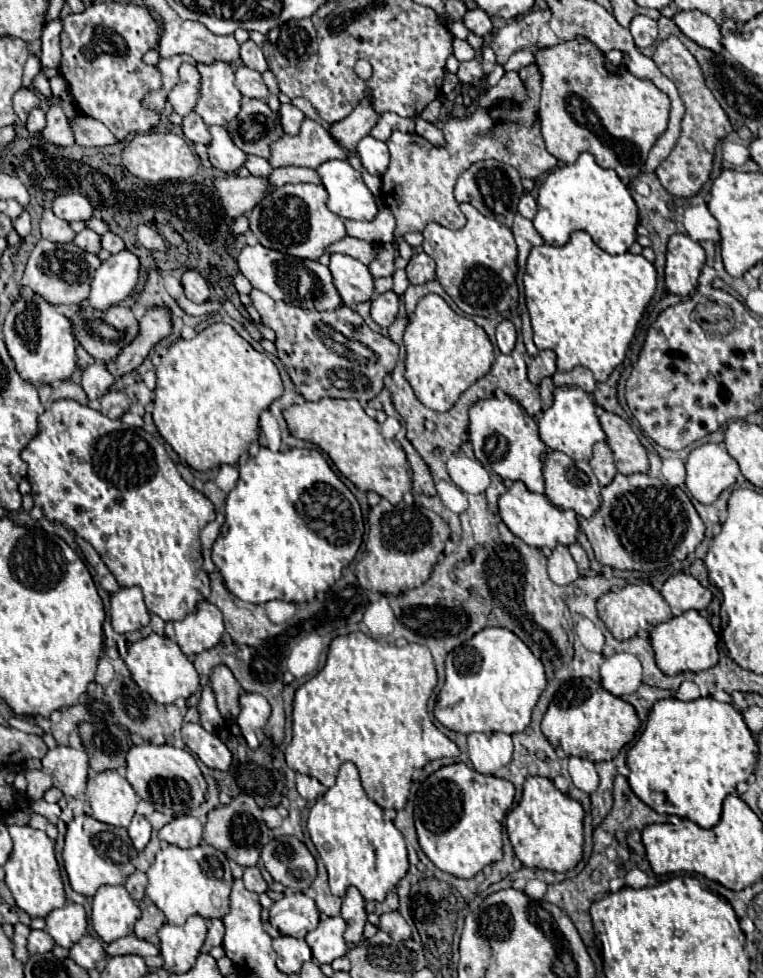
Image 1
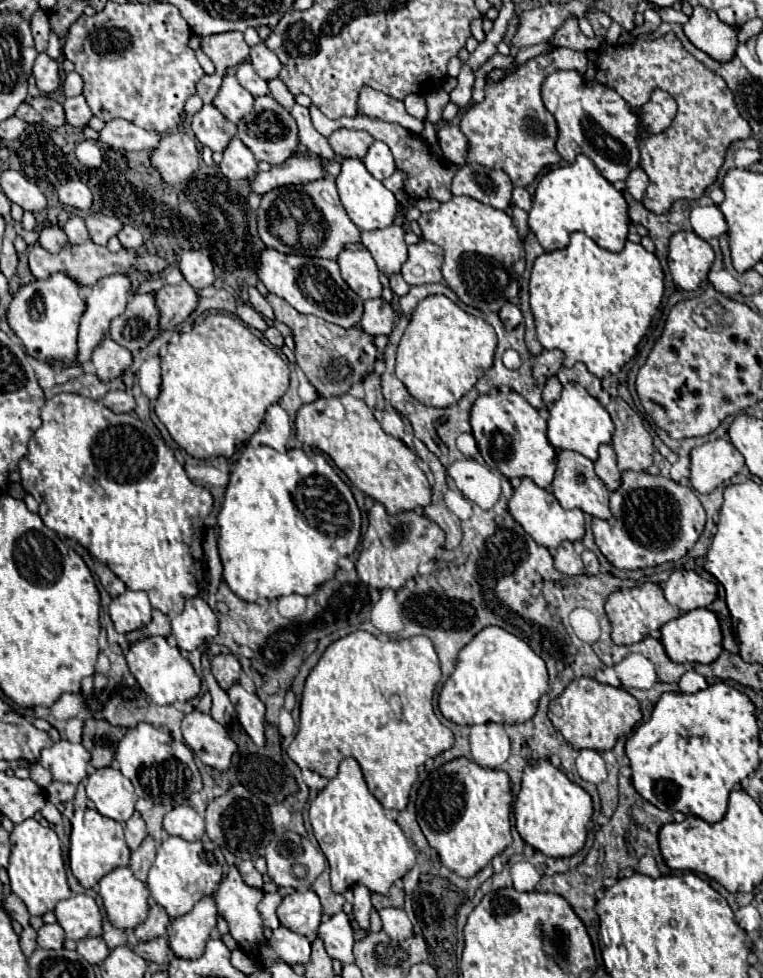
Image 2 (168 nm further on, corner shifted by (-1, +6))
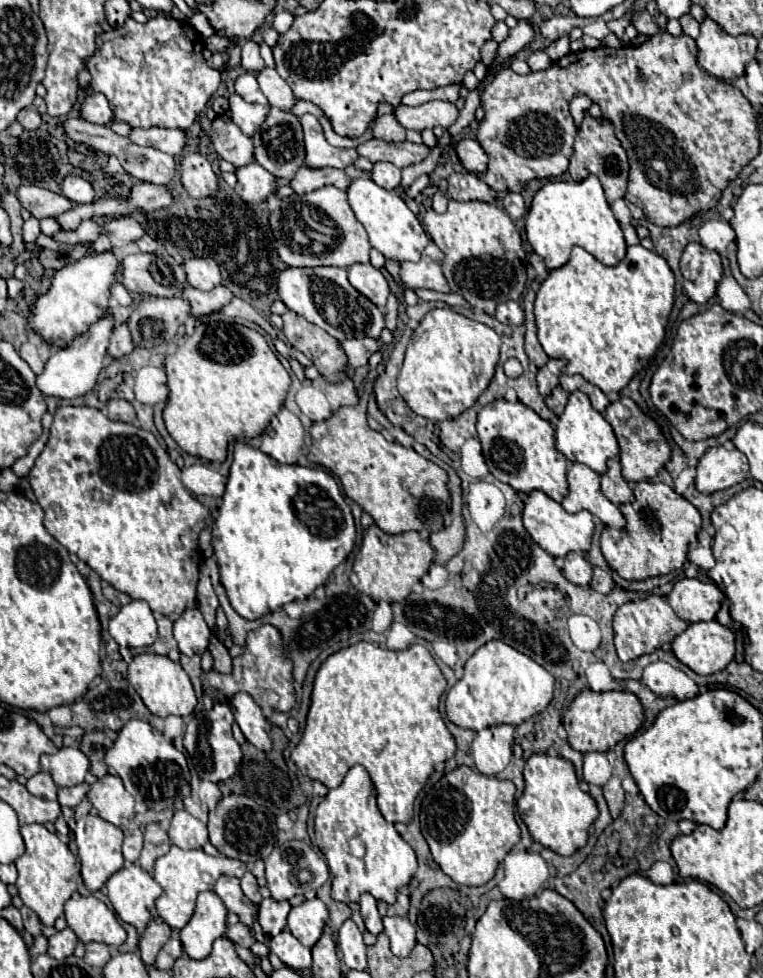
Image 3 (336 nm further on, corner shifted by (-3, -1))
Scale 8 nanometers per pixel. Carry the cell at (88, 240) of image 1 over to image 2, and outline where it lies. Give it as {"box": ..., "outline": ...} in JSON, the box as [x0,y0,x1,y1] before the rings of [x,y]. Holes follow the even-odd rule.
{"box":[85,214,123,246],"outline":[[[91,214],[85,218],[85,224],[87,224],[87,230],[89,230],[89,236],[95,244],[101,244],[105,246],[107,240],[111,236],[115,236],[123,224],[117,216],[103,216],[103,214]]]}

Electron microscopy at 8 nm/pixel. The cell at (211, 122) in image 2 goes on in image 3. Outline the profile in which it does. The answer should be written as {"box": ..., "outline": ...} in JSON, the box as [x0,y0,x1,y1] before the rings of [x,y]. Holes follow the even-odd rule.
{"box":[205,117,253,167],"outline":[[[221,117],[213,119],[211,127],[205,131],[211,139],[217,155],[235,167],[247,165],[253,161],[253,143],[233,121],[225,121]]]}

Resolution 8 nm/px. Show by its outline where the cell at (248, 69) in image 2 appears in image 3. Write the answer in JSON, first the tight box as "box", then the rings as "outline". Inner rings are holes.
{"box":[235,73,269,105],"outline":[[[243,73],[235,81],[235,91],[249,103],[259,103],[259,105],[269,105],[267,97],[261,93],[261,87],[255,79],[253,73]]]}

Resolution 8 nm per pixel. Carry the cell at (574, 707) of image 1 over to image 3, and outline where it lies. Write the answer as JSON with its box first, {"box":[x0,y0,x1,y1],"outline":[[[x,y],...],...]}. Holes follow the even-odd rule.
{"box":[563,689,643,753],"outline":[[[583,689],[575,695],[575,699],[569,703],[569,707],[563,713],[563,727],[567,731],[569,745],[579,753],[589,751],[609,751],[613,749],[621,739],[633,735],[643,725],[643,707],[639,699],[629,691],[605,691],[595,693],[591,689]]]}

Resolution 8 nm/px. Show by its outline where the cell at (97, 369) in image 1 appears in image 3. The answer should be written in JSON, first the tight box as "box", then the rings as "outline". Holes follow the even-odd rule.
{"box":[109,323,135,359],"outline":[[[121,323],[119,327],[113,329],[113,337],[111,337],[111,345],[109,345],[109,357],[111,359],[121,359],[121,357],[129,355],[133,349],[135,347],[131,343],[127,323]]]}

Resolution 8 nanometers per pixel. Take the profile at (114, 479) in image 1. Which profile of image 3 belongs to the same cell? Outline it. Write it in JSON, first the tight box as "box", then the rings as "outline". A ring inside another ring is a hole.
{"box":[27,407,209,621],"outline":[[[59,407],[53,415],[53,425],[49,431],[49,439],[45,443],[45,449],[41,451],[41,455],[37,457],[35,465],[31,467],[31,471],[27,473],[27,481],[37,497],[37,503],[43,507],[45,511],[45,529],[71,553],[75,553],[81,561],[85,561],[101,579],[105,579],[107,583],[111,583],[117,591],[123,591],[127,595],[131,595],[133,599],[143,599],[149,603],[149,607],[165,617],[169,617],[171,621],[177,621],[177,617],[181,617],[181,613],[185,609],[195,607],[195,587],[199,581],[199,563],[201,563],[201,551],[197,545],[199,533],[205,529],[205,519],[209,517],[209,509],[199,503],[181,483],[181,471],[179,467],[171,461],[171,457],[167,455],[167,449],[157,441],[157,437],[151,431],[145,431],[141,427],[129,425],[129,423],[117,423],[107,419],[107,415],[95,407]]]}

